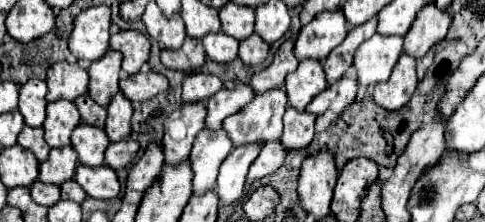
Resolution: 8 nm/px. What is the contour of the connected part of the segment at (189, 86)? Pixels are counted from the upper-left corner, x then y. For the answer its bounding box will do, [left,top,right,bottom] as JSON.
[183,73,223,103]

